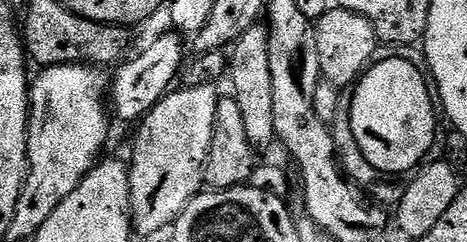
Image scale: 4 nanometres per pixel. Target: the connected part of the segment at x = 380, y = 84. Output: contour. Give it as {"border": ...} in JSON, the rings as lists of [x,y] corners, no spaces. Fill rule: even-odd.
{"border":[[[390,58],[389,61],[369,67],[351,93],[354,138],[358,138],[362,154],[366,154],[366,162],[370,162],[370,166],[374,166],[380,172],[408,173],[407,171],[427,154],[436,138],[438,108],[434,103],[433,89],[426,76],[424,81],[424,76],[425,73],[410,62],[402,58]]]}

